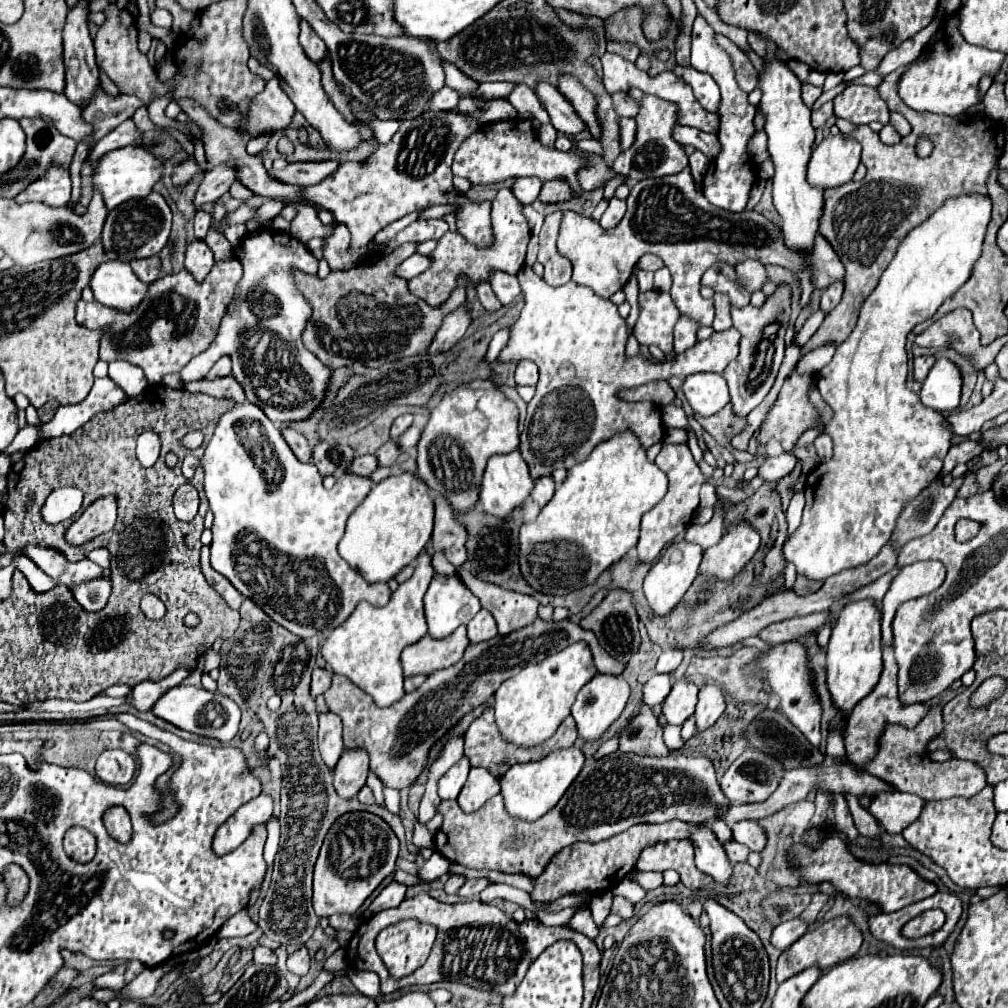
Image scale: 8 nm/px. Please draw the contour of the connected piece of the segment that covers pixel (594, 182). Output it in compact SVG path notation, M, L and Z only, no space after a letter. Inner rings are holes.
M589 155L589 159L591 159L591 167L581 169L579 177L581 177L581 187L585 191L591 191L591 189L595 191L601 185L605 187L615 177L615 173L607 169L607 165L603 163L603 159L599 155Z

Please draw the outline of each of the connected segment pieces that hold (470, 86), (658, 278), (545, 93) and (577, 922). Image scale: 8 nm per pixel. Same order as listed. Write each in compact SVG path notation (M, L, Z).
M443 63L445 73L447 73L447 85L455 87L455 91L459 93L471 93L477 89L477 83L473 79L469 79L465 73L461 73L455 65L451 63Z
M663 267L655 273L655 289L657 291L669 291L671 289L671 273L667 267Z
M547 81L537 83L537 97L541 99L545 111L551 115L551 125L565 135L577 135L585 129L585 123L579 119L579 115L575 113L575 109L571 107L571 103L567 103L559 91L549 85Z
M581 903L579 907L575 907L575 915L573 915L573 919L567 925L573 927L573 931L579 931L579 933L587 935L591 941L595 941L595 937L599 935L599 929L597 929L597 925L593 921L587 903Z

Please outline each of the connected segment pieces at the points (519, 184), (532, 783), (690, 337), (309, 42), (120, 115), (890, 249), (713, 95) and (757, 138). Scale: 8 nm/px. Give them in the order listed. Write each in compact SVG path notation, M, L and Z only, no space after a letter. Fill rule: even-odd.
M517 177L515 183L511 185L511 191L519 199L519 203L529 205L529 203L533 203L537 199L541 185L543 183L537 177Z
M573 745L567 749L557 749L539 761L513 765L501 777L501 795L505 797L507 811L513 817L519 817L525 821L535 821L537 817L543 817L549 809L557 805L557 801L563 797L567 787L575 781L575 777L583 769L583 761L585 761L583 751Z
M681 315L675 329L673 329L673 335L675 335L675 353L683 353L685 349L689 349L693 343L695 343L695 333L697 333L699 325L687 317L687 315Z
M303 21L301 23L301 35L299 35L301 47L305 51L305 55L313 61L313 63L321 63L327 57L327 47L325 43L315 35L315 31Z
M103 89L97 91L95 99L83 109L83 119L95 127L95 137L105 137L119 123L133 117L133 113L145 103L133 95L109 97Z
M899 67L893 73L889 73L885 77L885 81L879 85L879 93L881 97L887 101L889 111L897 111L901 113L912 126L912 131L903 137L903 141L899 145L887 147L879 141L879 135L873 133L869 127L861 125L857 131L851 133L851 137L855 137L861 147L863 147L863 165L867 165L867 175L861 181L861 185L857 187L839 187L837 193L835 189L827 189L827 197L825 197L825 209L823 209L823 221L821 221L821 235L829 241L829 245L833 247L833 251L839 255L839 259L843 261L845 269L847 269L847 281L845 281L845 293L843 293L843 301L825 317L825 321L821 323L821 327L817 329L817 333L811 337L811 341L807 341L801 349L801 357L807 355L809 351L825 345L825 343L835 343L835 347L845 341L845 337L853 331L857 317L859 317L859 309L863 305L863 301L873 293L873 289L879 283L879 277L883 275L883 271L887 269L887 265L891 263L891 259L895 257L895 251L899 247L899 243L907 237L907 233L911 229L915 229L917 225L921 225L927 217L931 217L947 199L951 197L959 197L959 195L971 195L971 193L979 193L979 195L989 195L987 193L987 179L991 175L991 171L995 169L995 165L999 163L999 157L1003 155L1003 147L1005 147L1005 125L1001 121L991 119L989 115L981 113L981 115L973 115L973 117L959 117L959 119L951 119L949 116L937 115L934 113L919 113L909 107L903 105L903 99L897 93L897 83L901 79L901 75L907 71L907 67ZM921 136L931 137L935 143L933 153L927 159L921 159L915 155L915 143Z
M677 65L673 73L679 75L685 83L689 83L693 87L693 93L695 93L697 101L703 105L703 109L717 111L719 87L715 85L715 81L711 77L707 77L705 73L699 73L695 69L689 69L689 67L681 67L681 65Z
M759 131L759 133L755 133L751 137L751 141L749 141L749 155L751 155L751 159L755 163L763 163L769 157L769 153L767 153L767 135L763 131Z

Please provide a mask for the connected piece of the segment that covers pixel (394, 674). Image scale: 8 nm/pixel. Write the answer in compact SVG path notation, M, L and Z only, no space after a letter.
M423 551L417 559L417 569L413 577L393 591L389 603L385 607L373 607L371 603L359 603L351 617L337 629L333 629L331 637L323 645L323 657L327 667L337 673L349 677L357 687L369 693L379 707L393 705L403 691L403 671L401 671L401 651L403 647L419 641L427 635L427 623L423 615L423 595L431 583L431 553Z

